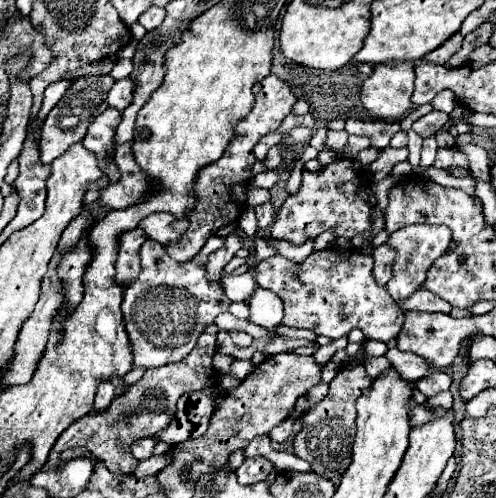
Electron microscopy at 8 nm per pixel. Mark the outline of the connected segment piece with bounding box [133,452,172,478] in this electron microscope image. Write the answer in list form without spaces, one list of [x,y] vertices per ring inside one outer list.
[[[170,452],[152,456],[152,458],[141,460],[134,470],[133,474],[137,478],[144,478],[144,476],[157,475],[160,470],[164,469],[172,461],[172,454]]]

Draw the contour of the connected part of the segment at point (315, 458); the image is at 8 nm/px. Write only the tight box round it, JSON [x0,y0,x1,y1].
[292,364,372,480]

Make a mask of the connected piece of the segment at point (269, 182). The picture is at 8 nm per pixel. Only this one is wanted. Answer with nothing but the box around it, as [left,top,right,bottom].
[252,170,280,188]

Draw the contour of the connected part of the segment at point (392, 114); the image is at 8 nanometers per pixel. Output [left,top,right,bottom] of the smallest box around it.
[360,64,414,120]

